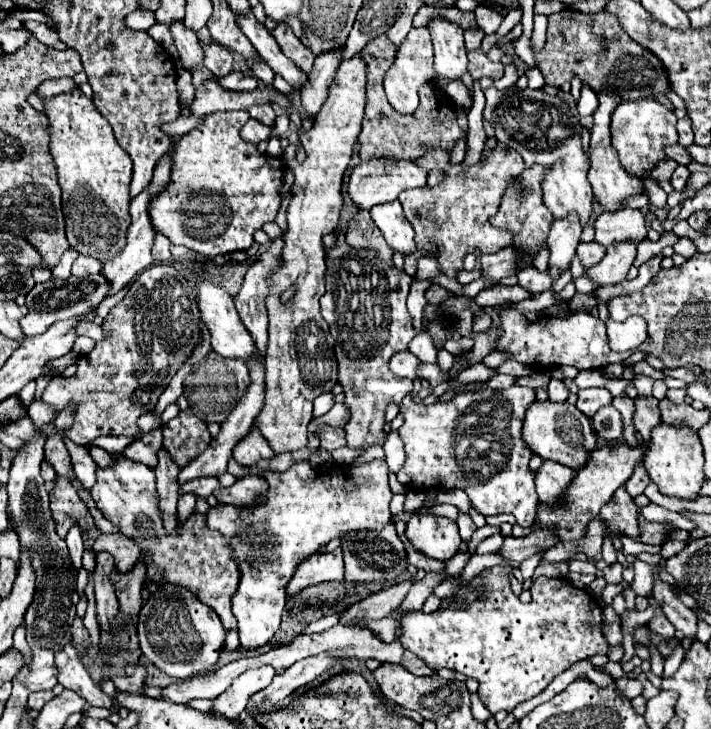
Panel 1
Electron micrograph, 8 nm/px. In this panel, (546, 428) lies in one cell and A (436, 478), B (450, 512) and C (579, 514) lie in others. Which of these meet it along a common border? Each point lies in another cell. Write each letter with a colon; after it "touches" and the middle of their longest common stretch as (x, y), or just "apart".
A: touches (522, 427)
B: apart
C: touches (590, 460)

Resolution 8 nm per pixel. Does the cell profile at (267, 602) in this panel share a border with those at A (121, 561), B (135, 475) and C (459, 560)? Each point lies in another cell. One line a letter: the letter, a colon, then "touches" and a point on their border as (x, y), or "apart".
A: apart
B: touches (235, 559)
C: apart

